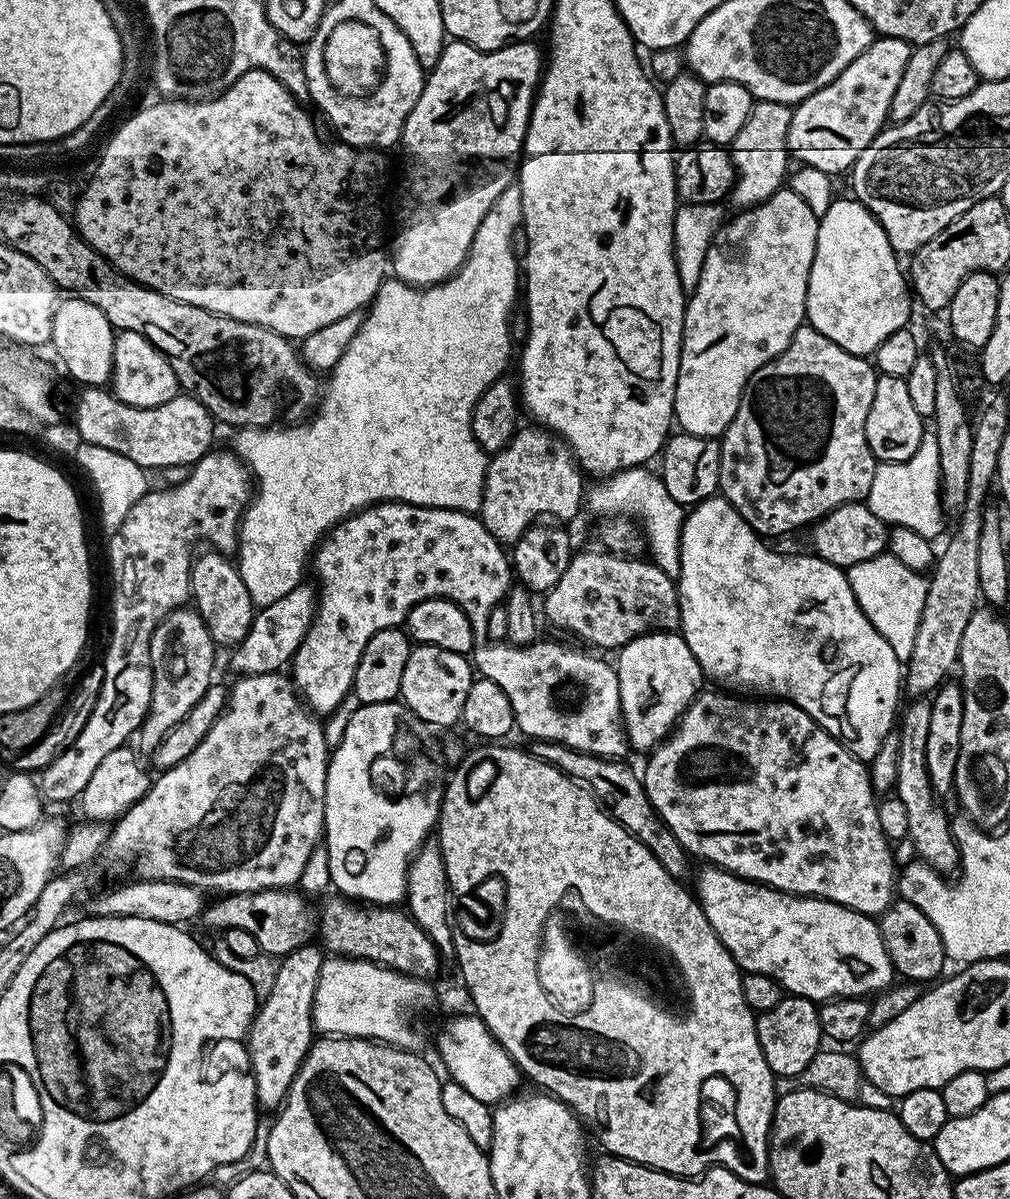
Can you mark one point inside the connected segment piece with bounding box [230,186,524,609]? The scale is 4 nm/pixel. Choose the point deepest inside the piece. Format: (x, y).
(393, 424)

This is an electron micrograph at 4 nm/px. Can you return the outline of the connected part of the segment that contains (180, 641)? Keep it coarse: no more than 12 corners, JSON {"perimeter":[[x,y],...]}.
{"perimeter":[[195,607],[152,631],[152,701],[155,753],[214,682],[218,646]]}

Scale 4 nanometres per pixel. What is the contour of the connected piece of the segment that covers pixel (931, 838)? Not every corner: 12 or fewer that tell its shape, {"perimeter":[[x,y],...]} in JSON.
{"perimeter":[[932,702],[898,720],[898,778],[917,857],[955,873],[960,852],[926,768]]}

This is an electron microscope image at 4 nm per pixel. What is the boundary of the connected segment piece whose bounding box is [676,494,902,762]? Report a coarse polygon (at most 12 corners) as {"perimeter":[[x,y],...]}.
{"perimeter":[[723,495],[680,531],[679,633],[713,685],[797,704],[859,760],[902,662],[845,569]]}

